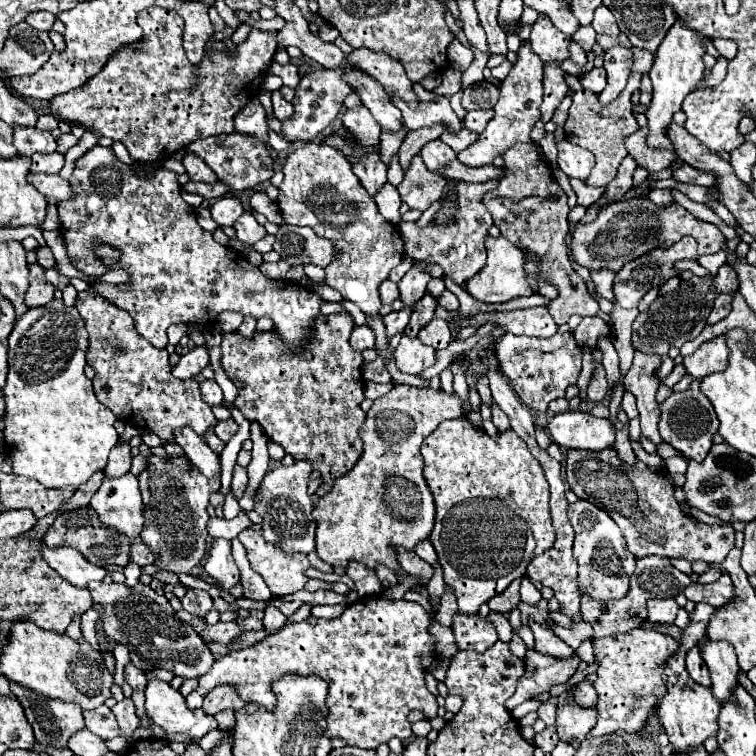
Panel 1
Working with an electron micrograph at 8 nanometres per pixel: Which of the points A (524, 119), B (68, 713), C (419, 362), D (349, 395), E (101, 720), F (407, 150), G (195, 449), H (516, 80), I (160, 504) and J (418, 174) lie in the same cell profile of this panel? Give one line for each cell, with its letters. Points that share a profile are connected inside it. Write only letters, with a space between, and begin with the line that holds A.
A H
B
C
D
E
F
G
I
J

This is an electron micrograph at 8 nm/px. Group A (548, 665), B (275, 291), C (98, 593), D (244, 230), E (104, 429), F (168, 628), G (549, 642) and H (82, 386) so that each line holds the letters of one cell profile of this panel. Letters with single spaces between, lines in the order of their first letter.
A
B
C F
D
E H
G

